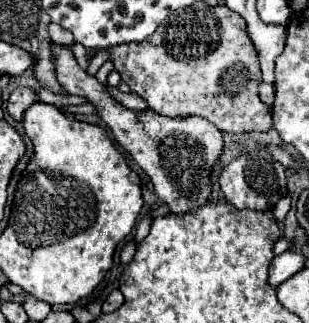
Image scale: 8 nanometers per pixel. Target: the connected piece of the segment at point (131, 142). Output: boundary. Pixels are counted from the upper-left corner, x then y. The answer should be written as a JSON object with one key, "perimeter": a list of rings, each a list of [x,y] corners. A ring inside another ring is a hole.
{"perimeter":[[[53,44],[53,52],[57,66],[57,82],[69,94],[81,96],[97,108],[97,114],[111,128],[115,140],[147,172],[157,196],[169,206],[169,212],[191,212],[193,208],[199,208],[203,202],[211,198],[211,172],[217,158],[223,152],[221,132],[213,124],[207,124],[207,120],[197,116],[189,116],[187,120],[167,120],[167,116],[159,116],[155,110],[149,108],[141,112],[127,110],[107,92],[107,88],[101,82],[97,82],[95,76],[89,76],[77,64],[69,48]]]}

